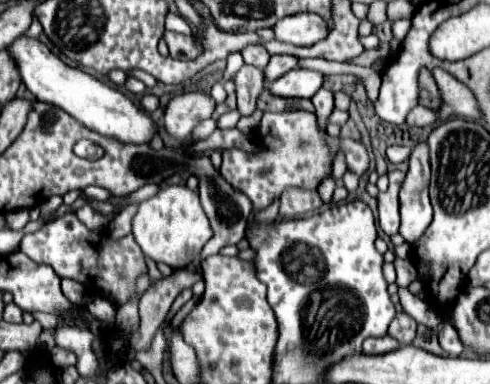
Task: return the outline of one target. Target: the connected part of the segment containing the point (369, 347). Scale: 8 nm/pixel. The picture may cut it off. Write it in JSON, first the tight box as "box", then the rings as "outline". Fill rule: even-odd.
{"box":[362,334,400,354],"outline":[[[386,334],[380,338],[366,338],[362,348],[364,348],[364,354],[386,354],[386,352],[400,348],[400,344],[392,336]]]}

